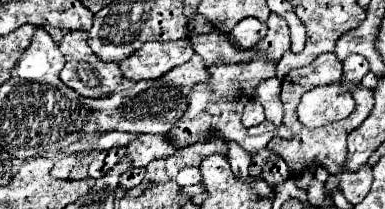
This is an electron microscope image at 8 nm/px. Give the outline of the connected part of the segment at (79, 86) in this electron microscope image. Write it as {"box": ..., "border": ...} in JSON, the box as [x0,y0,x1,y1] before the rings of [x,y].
{"box":[58,31,122,97],"border":[[[68,31],[62,37],[62,41],[58,43],[58,47],[60,47],[60,51],[62,51],[64,59],[66,59],[66,65],[60,71],[60,79],[62,79],[64,85],[74,89],[76,93],[80,93],[84,97],[106,97],[122,81],[120,67],[116,63],[104,63],[94,55],[94,51],[88,45],[88,33],[84,33],[84,31]]]}

